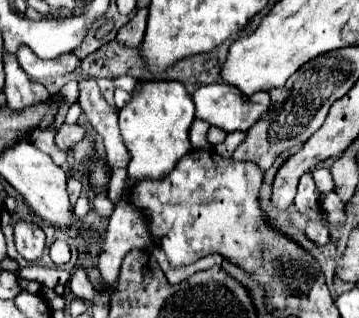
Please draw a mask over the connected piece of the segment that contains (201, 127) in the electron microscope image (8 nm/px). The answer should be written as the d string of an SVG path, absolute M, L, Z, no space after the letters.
M195 120L189 132L191 144L195 150L213 150L213 146L207 142L207 130L209 130L209 122L205 120Z

